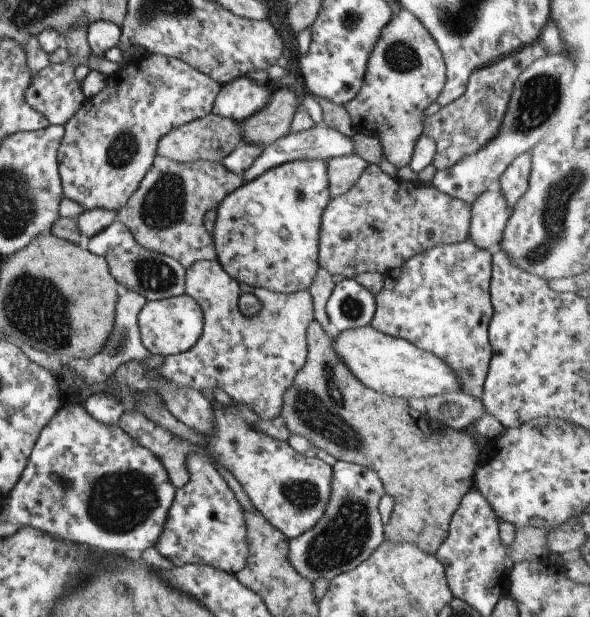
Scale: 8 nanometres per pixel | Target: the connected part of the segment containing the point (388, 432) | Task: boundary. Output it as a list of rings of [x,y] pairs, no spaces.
[[[314,319],[307,328],[307,361],[305,362],[304,368],[300,369],[300,372],[296,375],[295,382],[293,385],[284,392],[283,396],[283,410],[281,414],[286,423],[288,430],[291,434],[301,434],[306,436],[308,440],[311,440],[312,445],[316,445],[315,448],[326,450],[329,454],[334,456],[337,461],[346,461],[349,463],[360,464],[366,468],[372,469],[377,472],[377,475],[382,481],[386,494],[389,494],[394,498],[393,511],[391,513],[390,521],[388,524],[383,525],[383,537],[390,544],[396,543],[410,543],[415,544],[419,549],[424,552],[436,554],[439,546],[446,540],[447,534],[449,533],[449,524],[454,512],[458,510],[459,504],[463,499],[463,496],[470,490],[473,484],[473,476],[475,468],[479,463],[480,450],[475,444],[475,440],[466,431],[452,430],[450,434],[440,434],[440,432],[432,432],[430,436],[426,436],[424,432],[416,425],[417,415],[413,413],[412,409],[408,406],[408,401],[403,398],[391,397],[367,386],[364,386],[348,368],[347,364],[333,351],[333,332],[326,333],[322,329],[322,326],[316,319]]]

